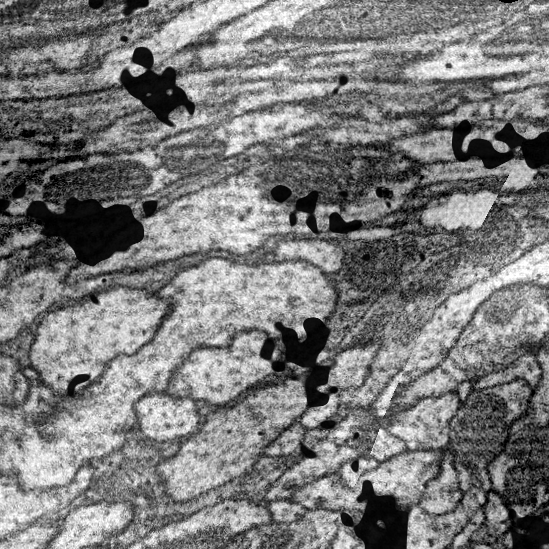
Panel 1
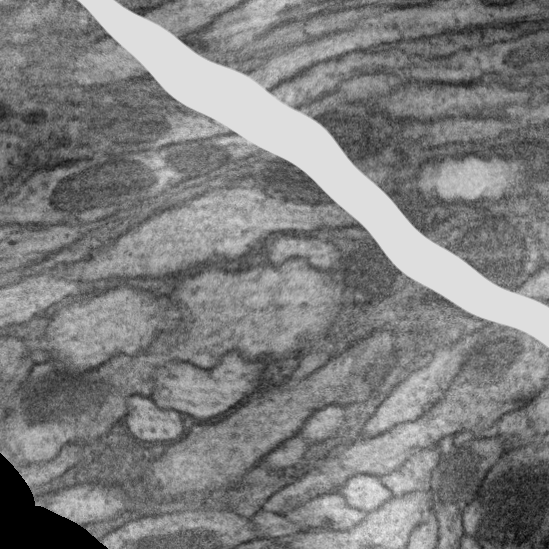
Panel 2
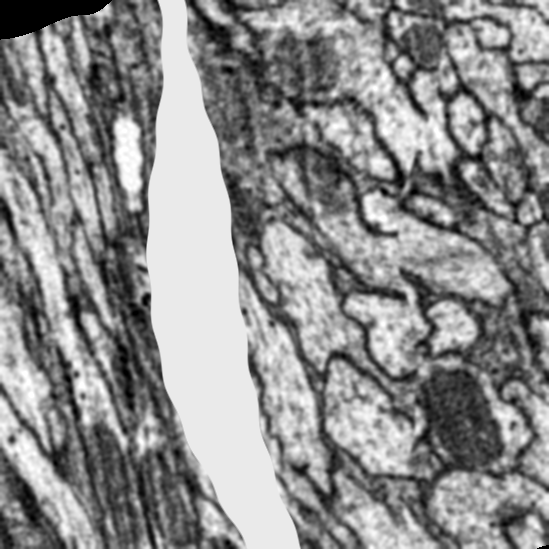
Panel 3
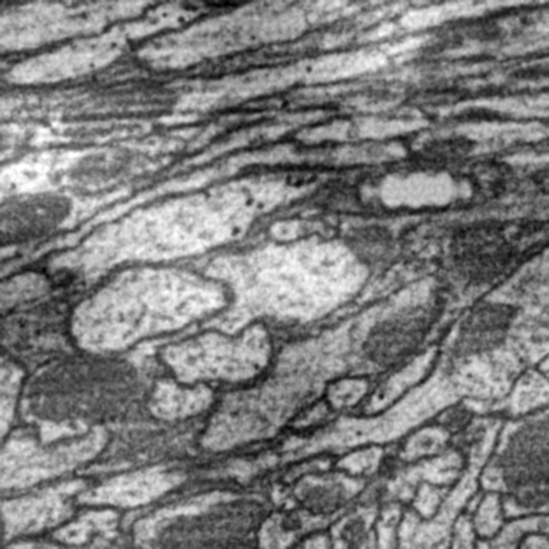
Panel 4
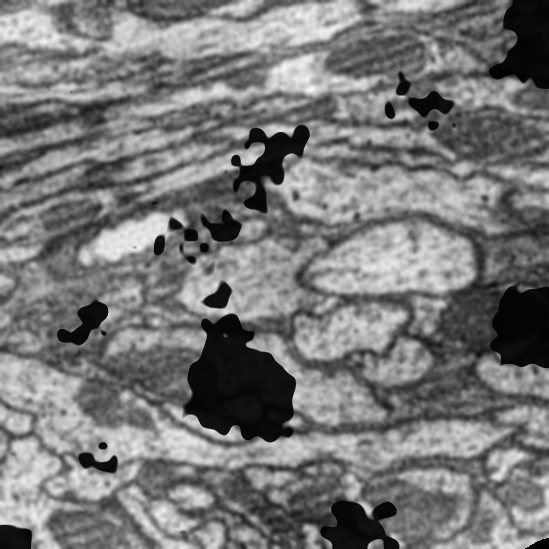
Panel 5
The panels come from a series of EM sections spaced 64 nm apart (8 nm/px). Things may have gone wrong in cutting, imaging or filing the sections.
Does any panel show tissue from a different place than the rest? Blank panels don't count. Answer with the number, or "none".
none

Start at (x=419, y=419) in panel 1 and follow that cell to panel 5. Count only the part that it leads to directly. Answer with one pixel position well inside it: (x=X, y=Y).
(x=198, y=499)

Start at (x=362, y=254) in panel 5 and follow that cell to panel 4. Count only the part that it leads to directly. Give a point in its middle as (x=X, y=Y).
(x=138, y=302)

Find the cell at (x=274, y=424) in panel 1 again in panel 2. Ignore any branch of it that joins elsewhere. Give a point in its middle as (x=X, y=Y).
(x=218, y=451)

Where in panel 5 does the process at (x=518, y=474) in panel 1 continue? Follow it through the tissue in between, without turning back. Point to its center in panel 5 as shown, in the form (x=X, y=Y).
(x=56, y=544)

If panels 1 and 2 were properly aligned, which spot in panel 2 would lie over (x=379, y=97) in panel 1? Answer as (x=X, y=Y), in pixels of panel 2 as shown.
(x=399, y=46)

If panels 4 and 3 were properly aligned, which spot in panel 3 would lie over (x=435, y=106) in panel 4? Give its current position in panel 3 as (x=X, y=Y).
(x=63, y=161)

